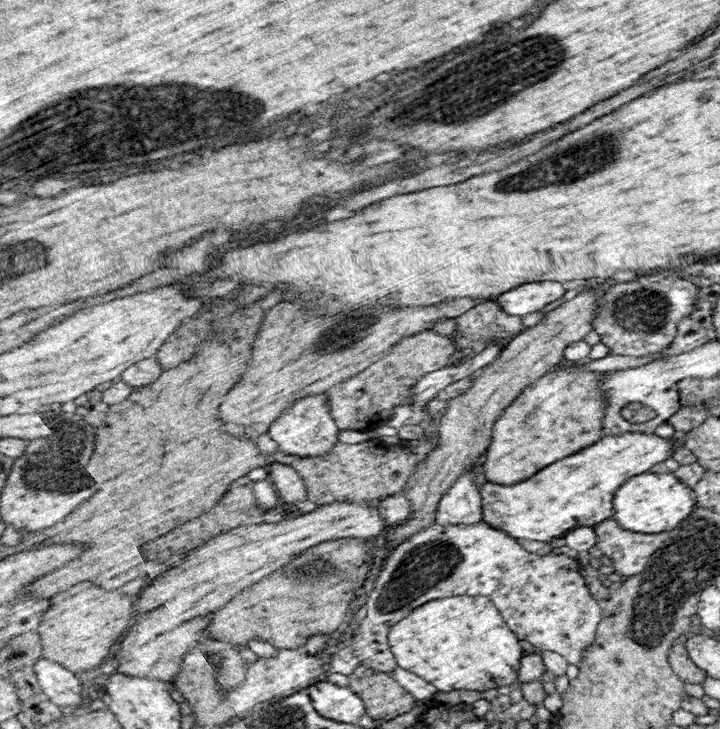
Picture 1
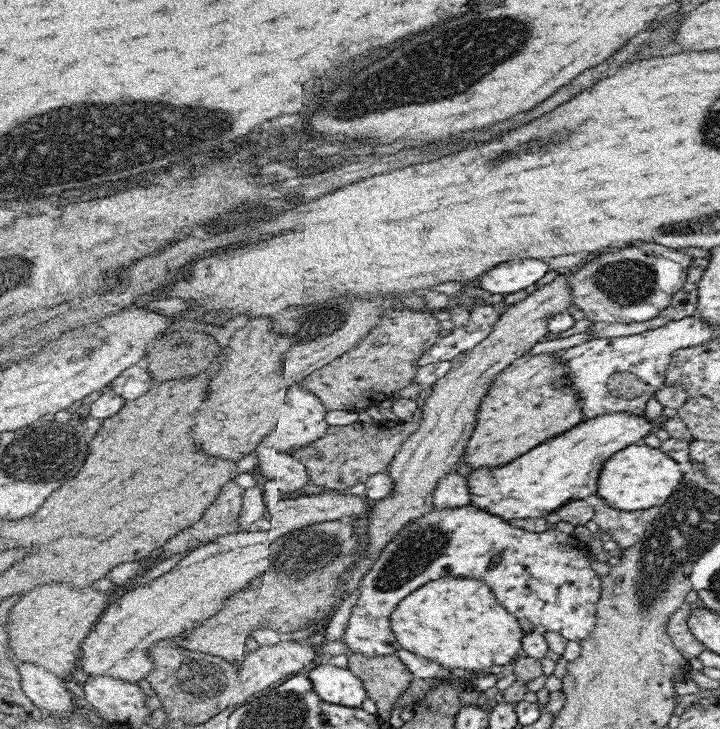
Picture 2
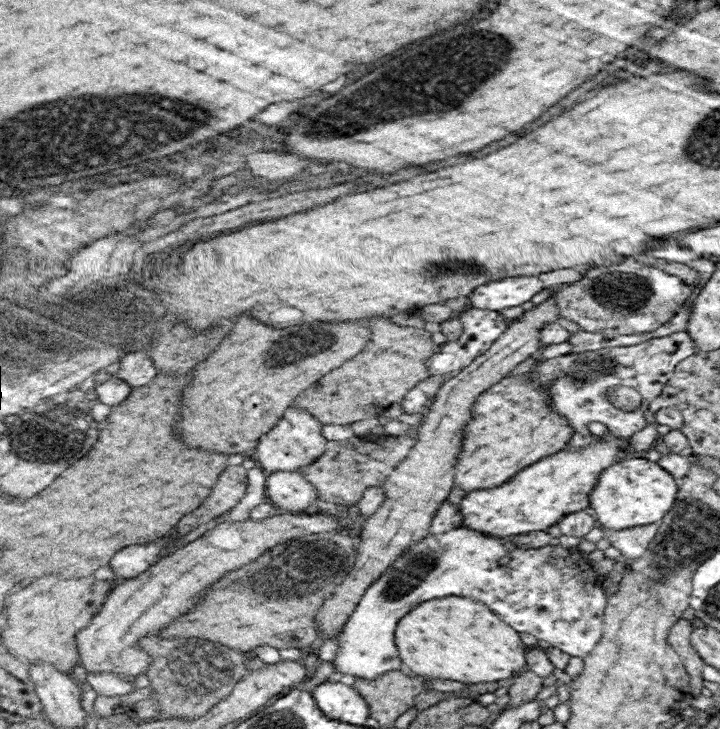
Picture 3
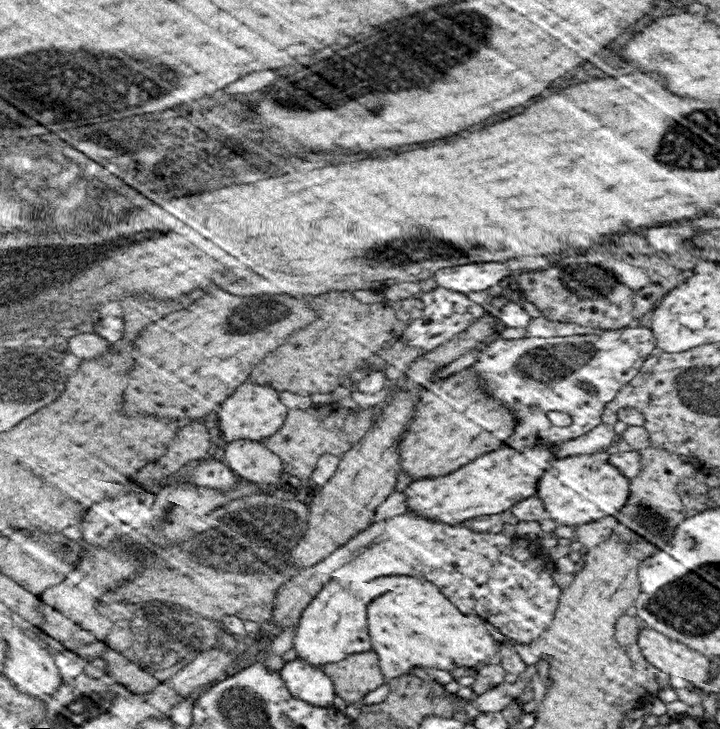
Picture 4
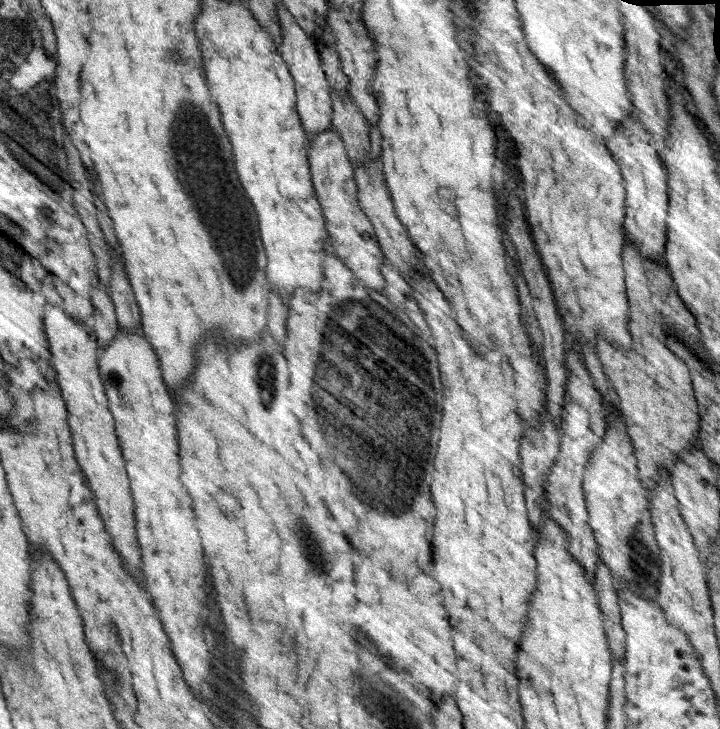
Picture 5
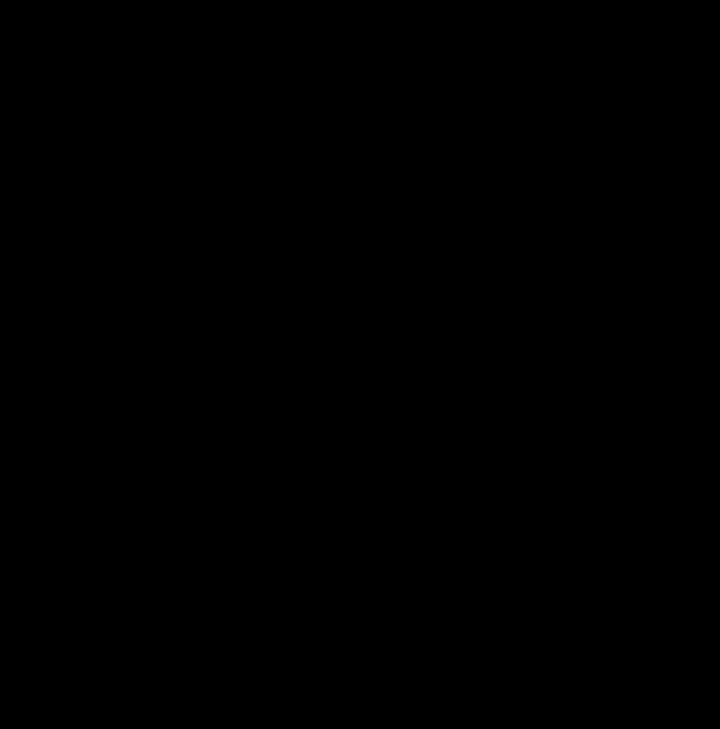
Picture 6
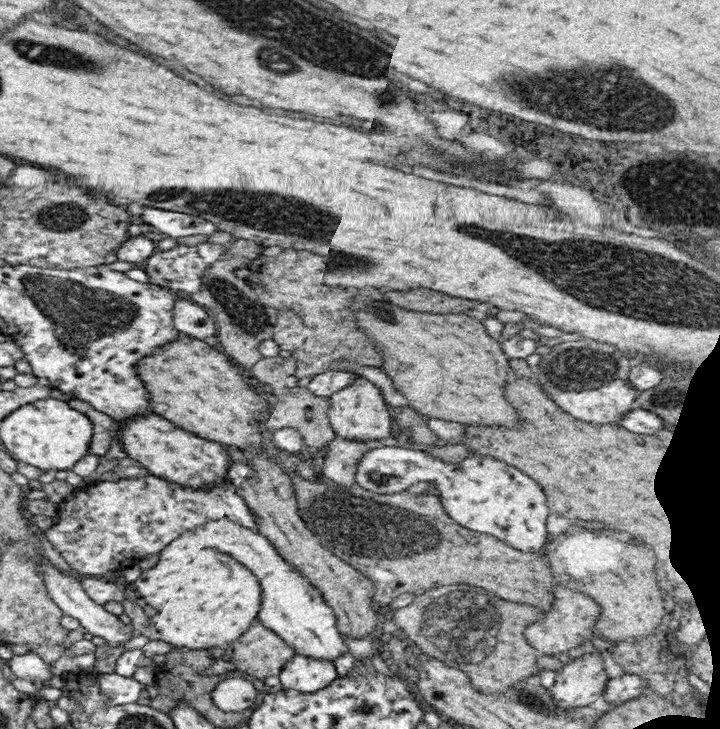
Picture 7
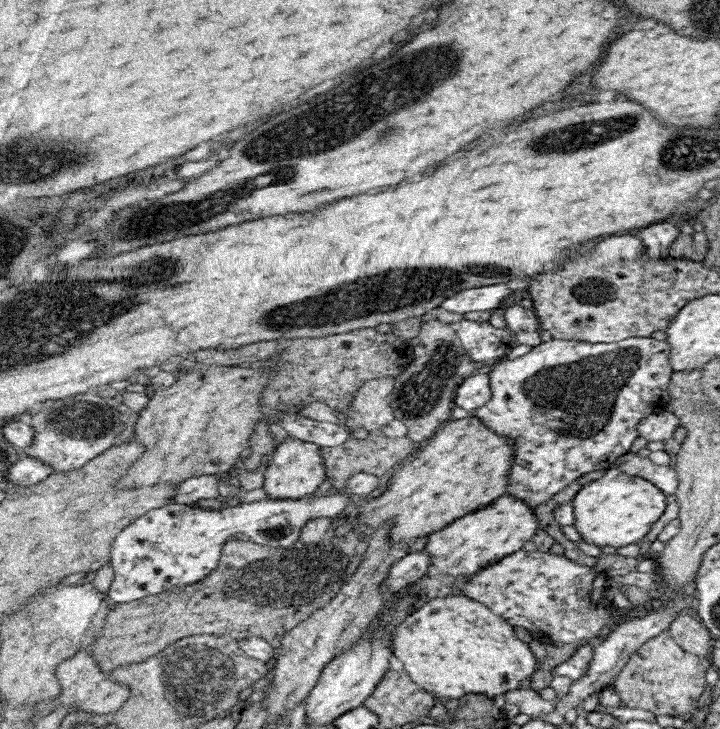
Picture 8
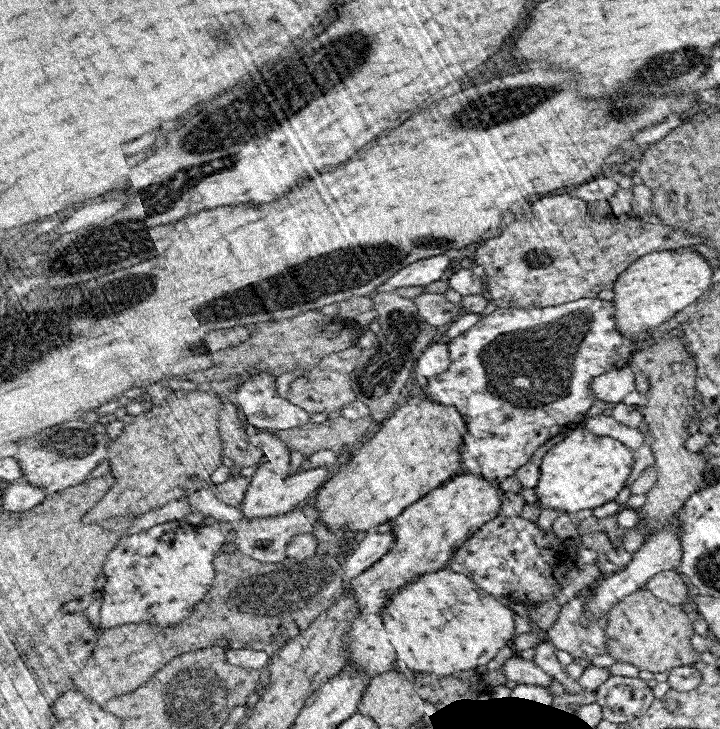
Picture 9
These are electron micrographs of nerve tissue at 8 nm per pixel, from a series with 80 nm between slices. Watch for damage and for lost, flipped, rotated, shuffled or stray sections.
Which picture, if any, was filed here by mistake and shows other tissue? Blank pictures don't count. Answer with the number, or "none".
5

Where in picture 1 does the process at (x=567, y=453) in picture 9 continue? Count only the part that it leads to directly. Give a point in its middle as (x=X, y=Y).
(x=654, y=502)

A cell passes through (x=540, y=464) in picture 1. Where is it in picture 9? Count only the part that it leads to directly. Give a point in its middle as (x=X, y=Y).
(x=418, y=448)

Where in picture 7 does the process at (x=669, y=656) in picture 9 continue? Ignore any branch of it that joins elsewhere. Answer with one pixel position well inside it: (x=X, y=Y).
(x=15, y=606)

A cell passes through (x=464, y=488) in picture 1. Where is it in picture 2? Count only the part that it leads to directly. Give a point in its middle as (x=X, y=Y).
(x=453, y=491)

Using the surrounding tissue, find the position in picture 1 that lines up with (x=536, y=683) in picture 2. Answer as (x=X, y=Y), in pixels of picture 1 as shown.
(x=539, y=708)

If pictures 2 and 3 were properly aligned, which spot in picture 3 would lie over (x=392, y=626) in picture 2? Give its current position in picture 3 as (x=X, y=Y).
(x=391, y=640)

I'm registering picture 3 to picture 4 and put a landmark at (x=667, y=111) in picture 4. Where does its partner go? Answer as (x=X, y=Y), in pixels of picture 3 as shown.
(x=682, y=114)

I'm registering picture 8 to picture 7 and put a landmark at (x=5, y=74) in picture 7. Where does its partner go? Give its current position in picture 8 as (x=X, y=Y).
(x=655, y=145)

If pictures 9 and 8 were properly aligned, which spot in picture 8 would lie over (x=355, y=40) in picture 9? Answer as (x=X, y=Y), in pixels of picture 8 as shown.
(x=421, y=65)

